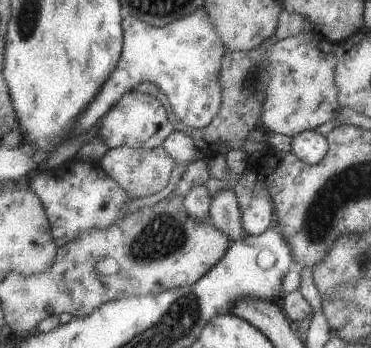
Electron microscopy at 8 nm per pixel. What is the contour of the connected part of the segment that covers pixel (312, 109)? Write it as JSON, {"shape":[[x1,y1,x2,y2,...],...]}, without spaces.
{"shape":[[316,30,307,34,280,40,271,46,265,54,265,60,269,60,269,84,267,84,267,100,263,104,263,116,261,125,273,132,281,132,294,135,296,132,313,130,329,120,337,118,341,108,339,102,339,88,337,88,337,54,332,41,325,40]]}

